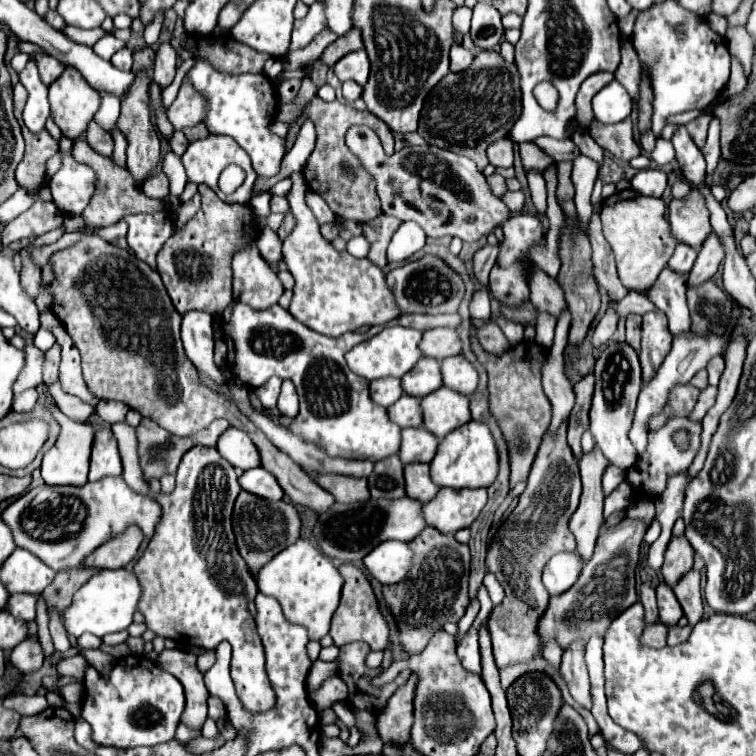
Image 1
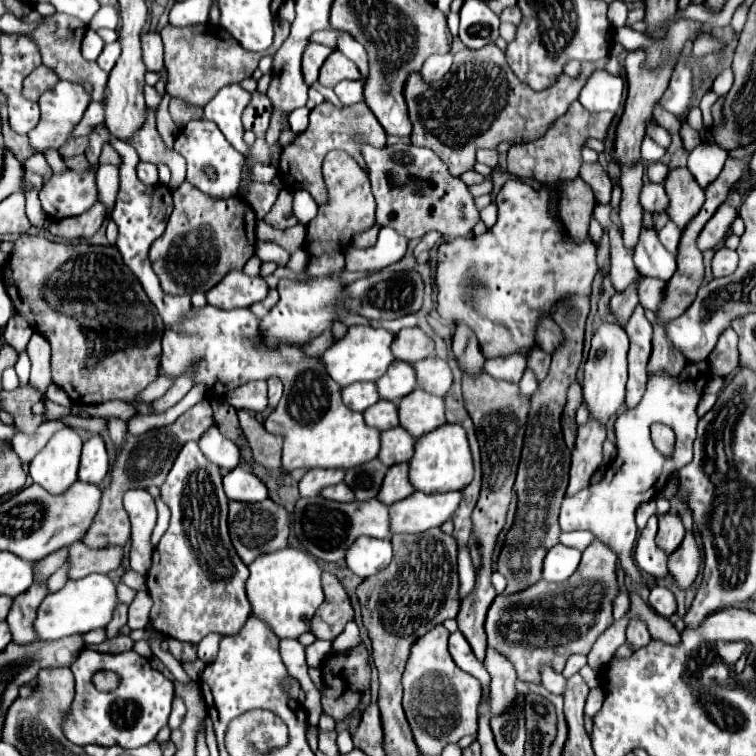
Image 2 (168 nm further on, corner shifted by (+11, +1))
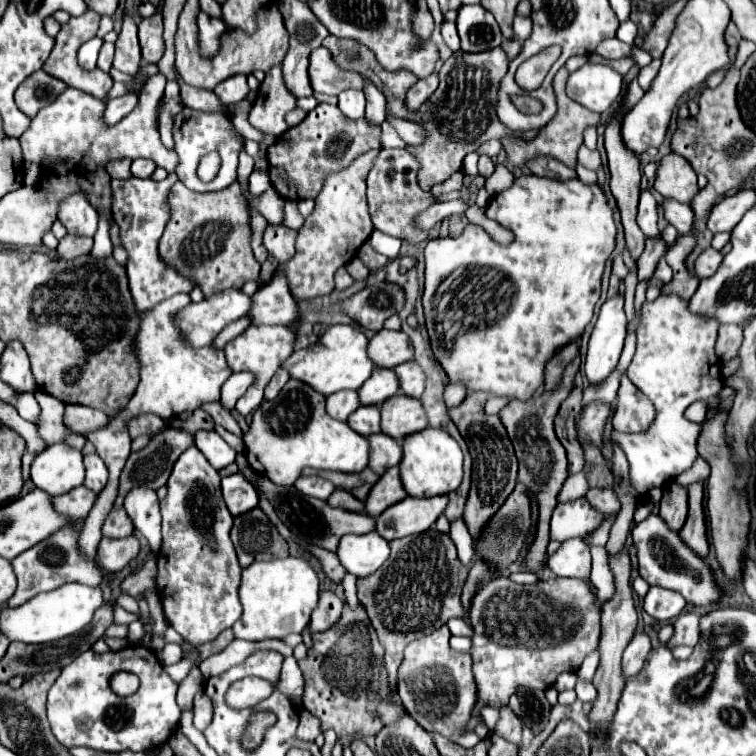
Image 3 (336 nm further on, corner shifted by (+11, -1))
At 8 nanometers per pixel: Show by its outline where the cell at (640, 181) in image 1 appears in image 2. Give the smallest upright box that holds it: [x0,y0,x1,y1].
[640,183,668,213]

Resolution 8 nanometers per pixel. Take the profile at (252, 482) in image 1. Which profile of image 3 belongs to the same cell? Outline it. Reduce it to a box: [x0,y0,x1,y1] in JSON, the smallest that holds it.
[222,475,258,517]

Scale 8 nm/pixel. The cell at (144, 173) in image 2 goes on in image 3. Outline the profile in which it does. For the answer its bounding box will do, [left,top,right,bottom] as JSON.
[132,159,156,179]

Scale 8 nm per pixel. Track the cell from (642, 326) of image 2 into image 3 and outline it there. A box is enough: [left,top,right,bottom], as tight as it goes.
[612,375,656,433]

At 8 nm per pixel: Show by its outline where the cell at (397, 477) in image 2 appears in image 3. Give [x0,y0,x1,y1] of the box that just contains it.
[366,467,406,517]

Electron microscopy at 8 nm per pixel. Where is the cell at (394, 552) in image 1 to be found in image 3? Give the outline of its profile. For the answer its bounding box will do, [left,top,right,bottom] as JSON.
[336,531,390,577]

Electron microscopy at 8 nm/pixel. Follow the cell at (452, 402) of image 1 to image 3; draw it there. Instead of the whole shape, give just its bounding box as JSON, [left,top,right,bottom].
[380,395,428,441]

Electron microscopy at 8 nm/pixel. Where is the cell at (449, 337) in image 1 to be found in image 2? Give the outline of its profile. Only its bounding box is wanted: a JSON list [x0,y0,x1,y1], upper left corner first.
[392,327,434,363]

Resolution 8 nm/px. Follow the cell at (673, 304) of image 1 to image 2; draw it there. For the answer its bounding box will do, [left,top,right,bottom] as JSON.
[634,229,676,281]

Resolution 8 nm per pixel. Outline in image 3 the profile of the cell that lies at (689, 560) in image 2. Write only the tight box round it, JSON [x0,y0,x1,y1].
[682,481,710,557]

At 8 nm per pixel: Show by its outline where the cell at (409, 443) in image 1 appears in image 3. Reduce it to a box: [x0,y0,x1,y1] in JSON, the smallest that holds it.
[368,433,402,475]

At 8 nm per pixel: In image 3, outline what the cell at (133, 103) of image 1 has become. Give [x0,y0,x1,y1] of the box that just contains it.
[114,17,140,75]

